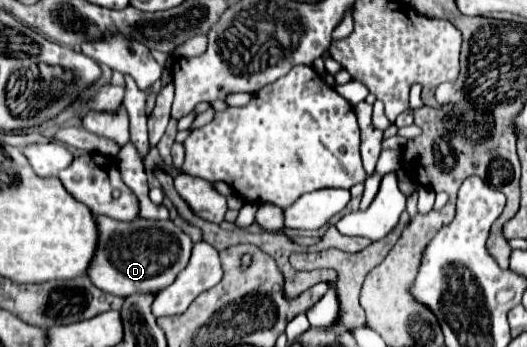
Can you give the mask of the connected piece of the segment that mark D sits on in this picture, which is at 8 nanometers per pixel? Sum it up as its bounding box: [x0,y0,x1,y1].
[86,217,192,297]

